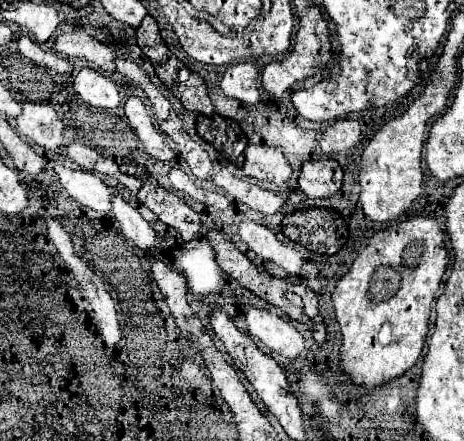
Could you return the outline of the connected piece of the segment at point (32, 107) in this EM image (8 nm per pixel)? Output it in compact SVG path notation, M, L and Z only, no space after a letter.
M21 101L21 115L17 117L17 131L31 143L59 151L63 145L63 123L55 109L47 103Z

